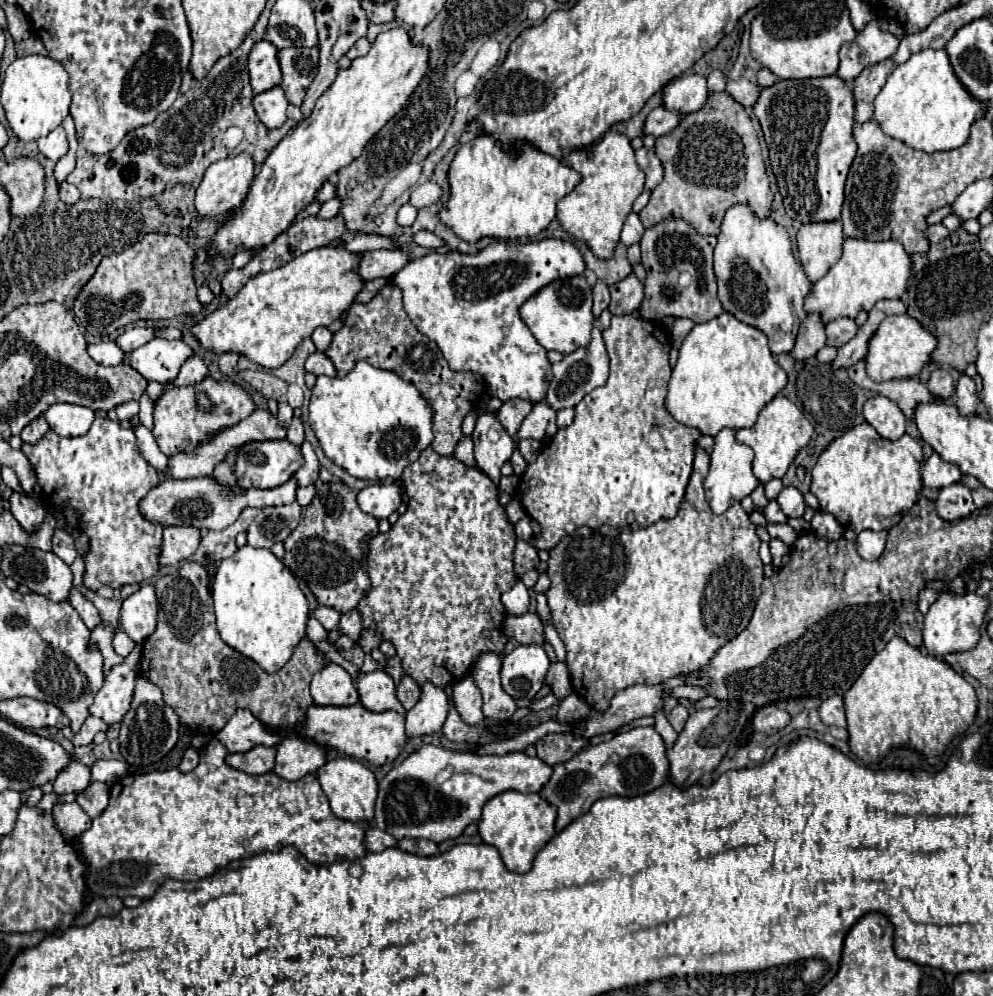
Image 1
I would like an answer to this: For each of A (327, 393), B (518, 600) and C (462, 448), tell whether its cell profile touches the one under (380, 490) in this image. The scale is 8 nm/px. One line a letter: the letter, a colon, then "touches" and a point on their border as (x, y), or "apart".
A: touches (382, 482)
B: apart
C: apart

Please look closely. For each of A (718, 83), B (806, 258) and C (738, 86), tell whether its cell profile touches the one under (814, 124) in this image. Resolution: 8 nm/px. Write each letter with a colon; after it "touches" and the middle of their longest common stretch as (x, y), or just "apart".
A: apart
B: touches (820, 222)
C: touches (756, 98)

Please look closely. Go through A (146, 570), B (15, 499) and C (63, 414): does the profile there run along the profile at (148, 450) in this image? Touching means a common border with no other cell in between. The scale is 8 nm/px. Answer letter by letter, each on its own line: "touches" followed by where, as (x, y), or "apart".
A: touches (144, 457)
B: apart
C: apart

